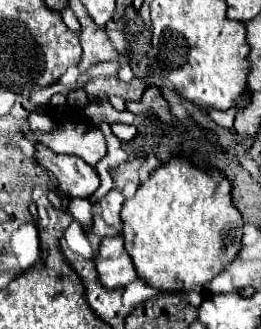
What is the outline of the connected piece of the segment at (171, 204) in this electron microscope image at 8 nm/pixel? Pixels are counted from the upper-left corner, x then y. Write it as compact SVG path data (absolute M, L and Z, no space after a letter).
M173 157L169 163L161 165L143 185L139 185L137 193L123 203L121 221L125 251L133 259L139 279L149 287L167 293L205 287L213 277L217 277L241 249L241 227L245 225L239 211L233 207L231 183L221 173L201 171L181 157Z

